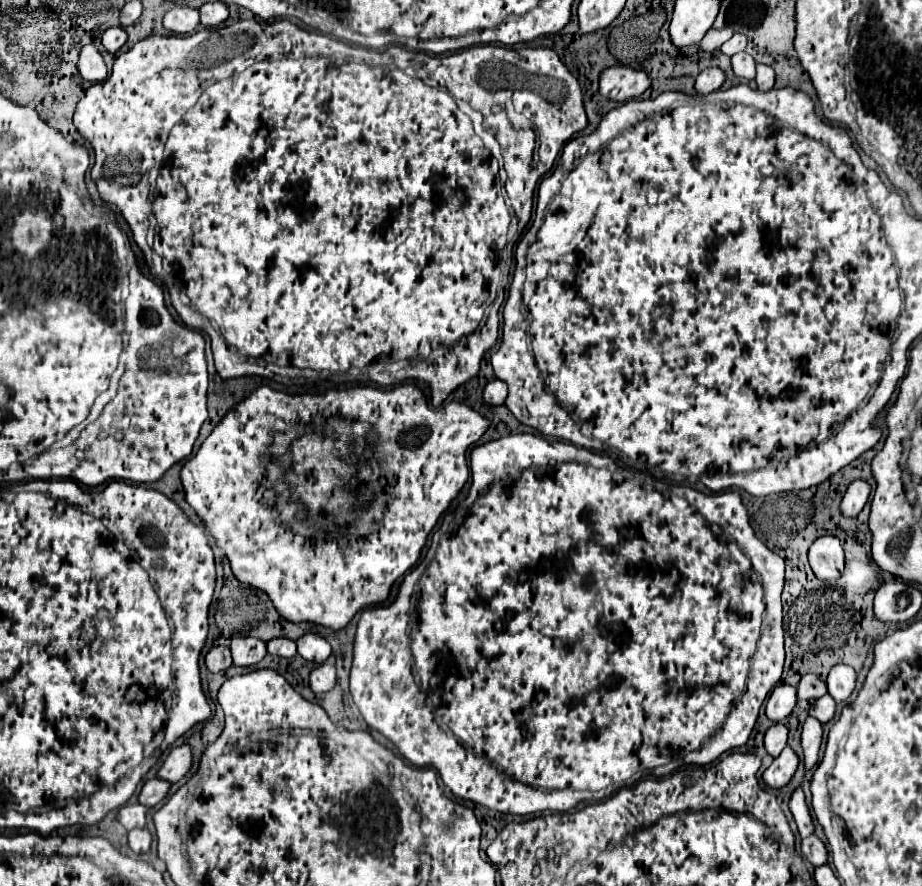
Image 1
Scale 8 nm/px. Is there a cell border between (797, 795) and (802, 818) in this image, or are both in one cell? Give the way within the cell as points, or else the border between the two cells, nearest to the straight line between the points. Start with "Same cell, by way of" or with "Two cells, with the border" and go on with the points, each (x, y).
Same cell, by way of (798, 807)

